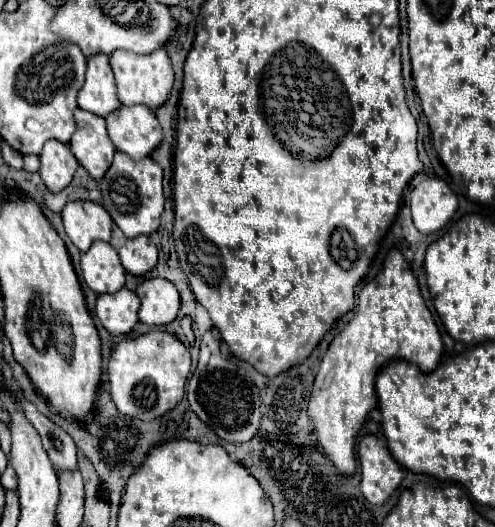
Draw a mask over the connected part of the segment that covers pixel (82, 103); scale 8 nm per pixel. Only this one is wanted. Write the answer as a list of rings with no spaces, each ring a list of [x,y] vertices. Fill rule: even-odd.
[[[99,52],[99,56],[91,56],[87,60],[85,84],[77,94],[79,108],[93,112],[97,116],[105,116],[119,108],[119,100],[115,96],[115,80],[109,66],[109,58]]]

